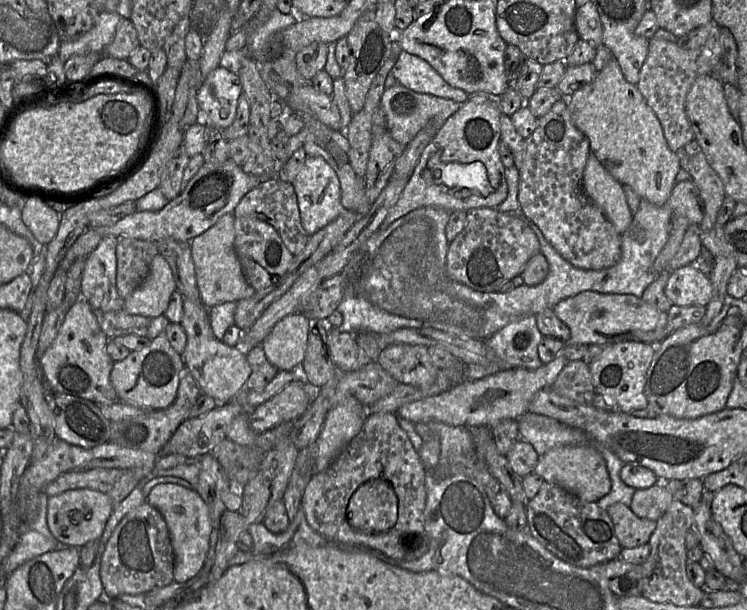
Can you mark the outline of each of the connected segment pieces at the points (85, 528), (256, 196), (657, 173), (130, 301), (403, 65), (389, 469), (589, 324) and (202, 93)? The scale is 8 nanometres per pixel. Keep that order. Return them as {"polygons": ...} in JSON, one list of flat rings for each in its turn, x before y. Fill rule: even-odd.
{"polygons":[[[87,488,68,490,48,497,47,525,57,541,79,549,89,542,100,540,112,510,111,500,106,493]],[[277,177,261,181,255,188,246,193,232,214,235,218,252,217,270,224,278,232,294,257,304,250,310,238,301,223,293,183,282,181]],[[612,57,590,83,564,98,574,125,587,137,590,152,604,168,620,184,630,186,641,199,664,206,676,184,681,168,679,159,669,148,656,114,637,85,624,78,616,58]],[[157,254,146,279,125,299,124,310,150,320,164,315,172,293,177,290,169,264]],[[403,49,386,79,389,76,418,93,450,99,459,104,470,98,463,90,450,86,427,61]],[[372,413,363,424,361,431,349,442,331,465,324,471,313,473,304,487,301,508,309,526,323,537,345,544,357,544,380,551,389,558,411,561,428,551,428,537,424,529,424,509,426,505,426,469,405,431,398,423,396,413],[370,480,388,482,398,498,398,518,394,526,380,533,364,533,352,527,347,520,347,506,352,495]],[[584,291,561,300,553,311,570,330,567,341,572,344,607,346,622,341,641,341,649,344,659,344,668,335,665,332,667,313,659,311,641,298,630,294,602,294,594,291]],[[221,66,210,72,197,91,198,105,208,124,220,130,229,127,235,119,242,92,238,73]]]}

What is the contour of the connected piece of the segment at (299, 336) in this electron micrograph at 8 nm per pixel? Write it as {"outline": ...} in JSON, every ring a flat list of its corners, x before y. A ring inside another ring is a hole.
{"outline":[[304,313,288,315,262,341,268,360,279,371,293,371,303,363,311,322]]}

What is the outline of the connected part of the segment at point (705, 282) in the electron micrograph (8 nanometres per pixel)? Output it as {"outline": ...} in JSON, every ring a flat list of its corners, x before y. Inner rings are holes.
{"outline":[[693,264,669,273,665,295,673,305,706,307,712,298,709,275]]}

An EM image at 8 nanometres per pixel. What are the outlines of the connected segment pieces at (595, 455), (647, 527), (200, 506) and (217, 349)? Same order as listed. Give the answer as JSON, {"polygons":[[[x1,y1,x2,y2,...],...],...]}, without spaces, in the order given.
{"polygons":[[[565,445,549,450,539,456,532,473,587,502,597,502,611,489,611,480,604,458,598,451,585,445]],[[615,503,607,508,616,536,622,548,634,548,648,543,656,521,640,518,630,507]],[[158,484,147,496,147,503,164,517,174,552,174,581,186,582,201,572,208,550,212,525,209,510,196,491,177,484]],[[183,298,183,316,180,323,187,336,182,353,185,368,197,382,201,393,212,397,217,404,225,404,246,389,251,374,246,352,239,347,230,347,215,337,209,318,208,308,203,303]]]}

